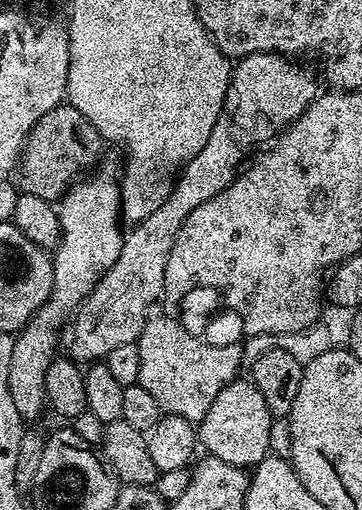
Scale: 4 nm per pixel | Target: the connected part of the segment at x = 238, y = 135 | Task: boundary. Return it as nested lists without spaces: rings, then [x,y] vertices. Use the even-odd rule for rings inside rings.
[[[249,53],[237,61],[240,62],[235,62],[232,76],[228,79],[224,106],[214,123],[214,131],[210,131],[210,139],[206,139],[206,147],[202,147],[194,159],[184,164],[166,203],[162,203],[158,211],[146,215],[146,219],[135,222],[129,228],[132,229],[129,233],[127,230],[118,259],[114,259],[114,267],[106,271],[104,278],[92,288],[80,308],[75,310],[76,338],[72,341],[71,356],[77,362],[99,362],[117,347],[135,345],[140,340],[142,327],[150,316],[148,308],[161,300],[172,244],[190,211],[214,199],[214,195],[229,185],[234,170],[244,157],[244,149],[255,150],[271,142],[293,121],[298,120],[302,111],[306,111],[306,107],[310,107],[312,100],[318,96],[318,89],[312,86],[311,75],[299,69],[292,62],[295,60],[287,56]]]

